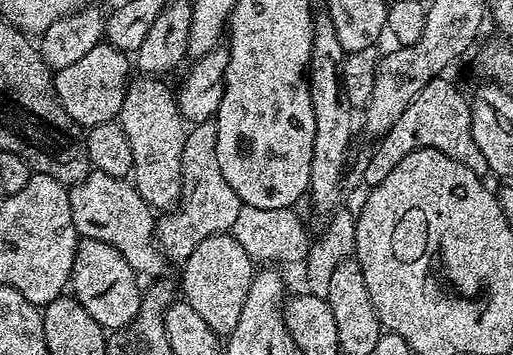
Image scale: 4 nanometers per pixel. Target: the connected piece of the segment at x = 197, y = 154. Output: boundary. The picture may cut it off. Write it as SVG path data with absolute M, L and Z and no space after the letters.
M217 120L189 126L182 156L180 204L173 211L159 216L156 221L157 248L169 260L171 257L177 263L186 262L188 255L196 251L196 243L217 233L230 233L243 205L236 191L232 191L228 179L224 179L224 174L220 172L220 163L216 160L217 130Z

